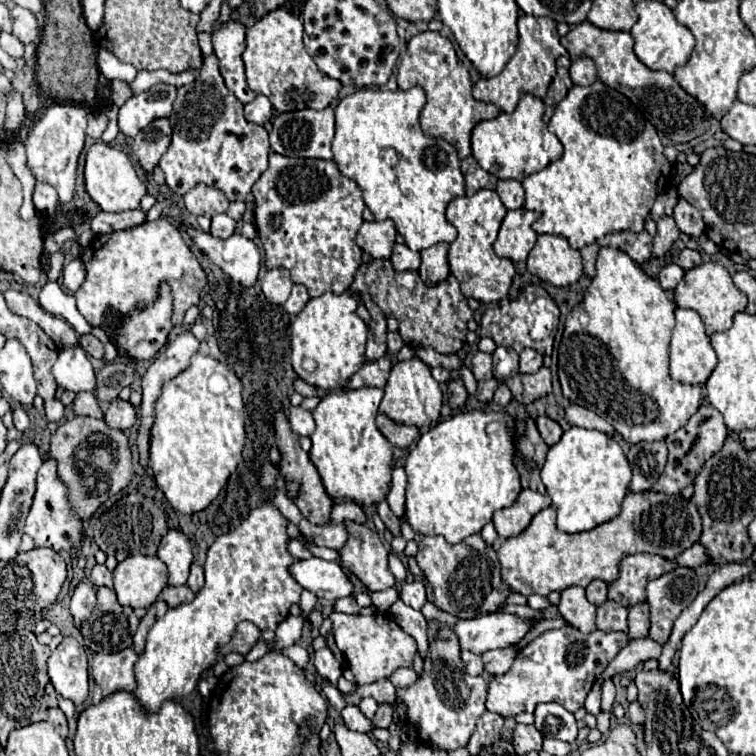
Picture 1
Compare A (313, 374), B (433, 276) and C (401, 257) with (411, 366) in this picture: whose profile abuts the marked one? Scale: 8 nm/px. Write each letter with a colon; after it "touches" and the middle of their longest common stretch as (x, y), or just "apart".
A: apart
B: apart
C: apart

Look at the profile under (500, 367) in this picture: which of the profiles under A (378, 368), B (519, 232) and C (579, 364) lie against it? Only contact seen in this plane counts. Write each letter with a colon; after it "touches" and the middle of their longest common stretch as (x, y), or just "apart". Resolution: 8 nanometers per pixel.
A: apart
B: apart
C: apart

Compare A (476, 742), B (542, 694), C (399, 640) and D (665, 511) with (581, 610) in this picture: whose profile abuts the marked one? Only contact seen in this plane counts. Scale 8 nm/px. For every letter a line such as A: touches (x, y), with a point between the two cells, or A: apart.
A: apart
B: touches (580, 630)
C: apart
D: touches (572, 586)

